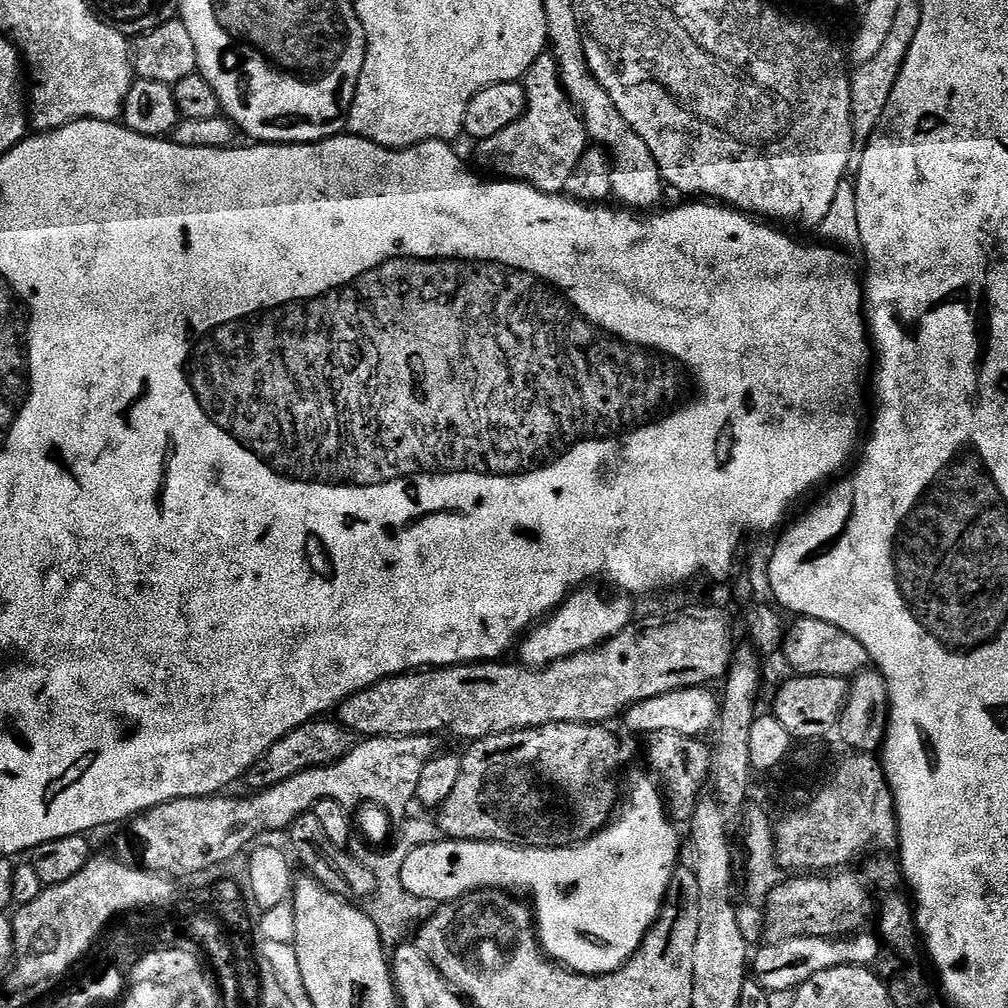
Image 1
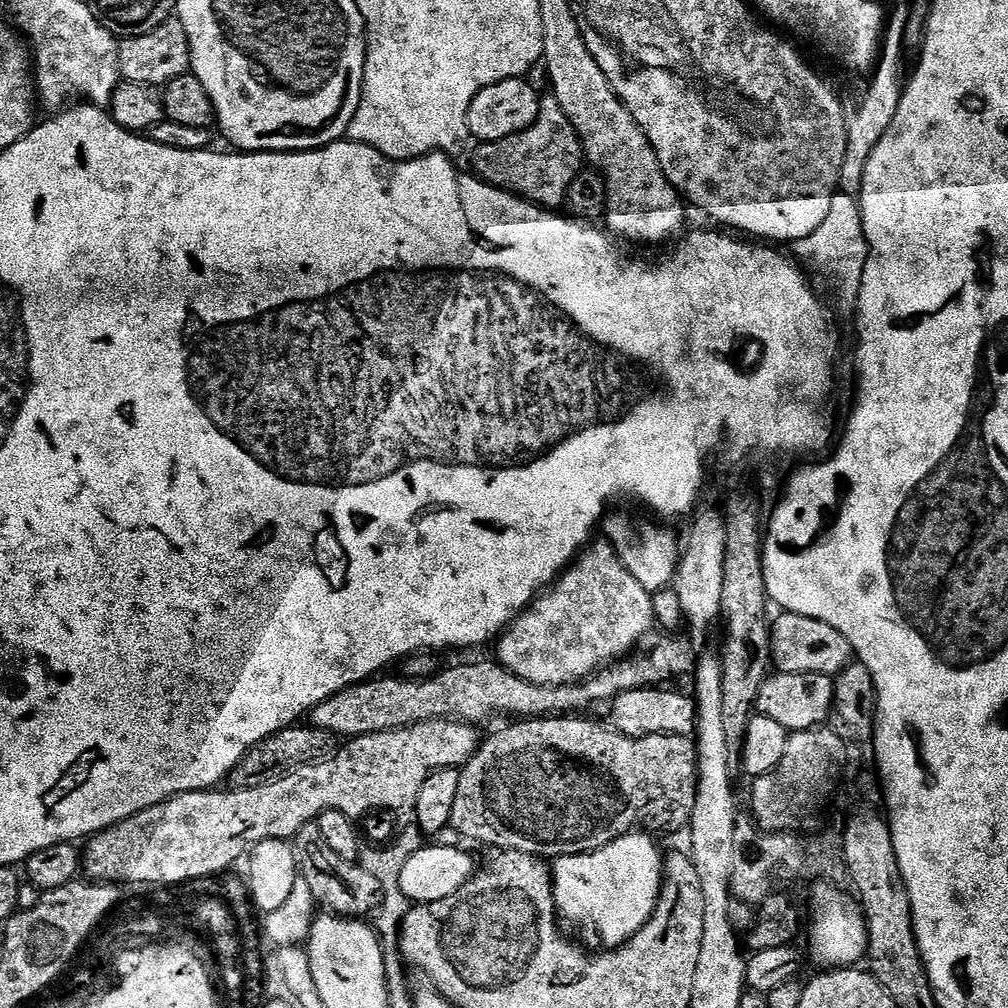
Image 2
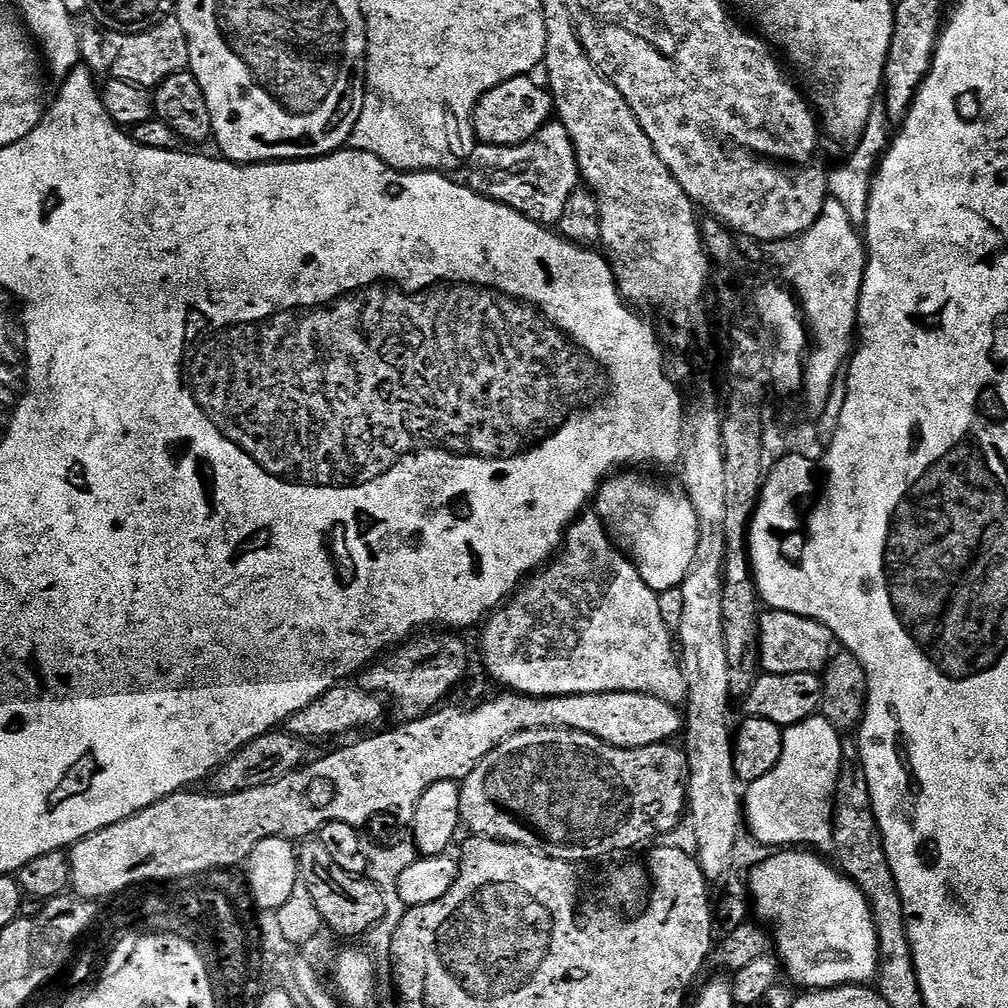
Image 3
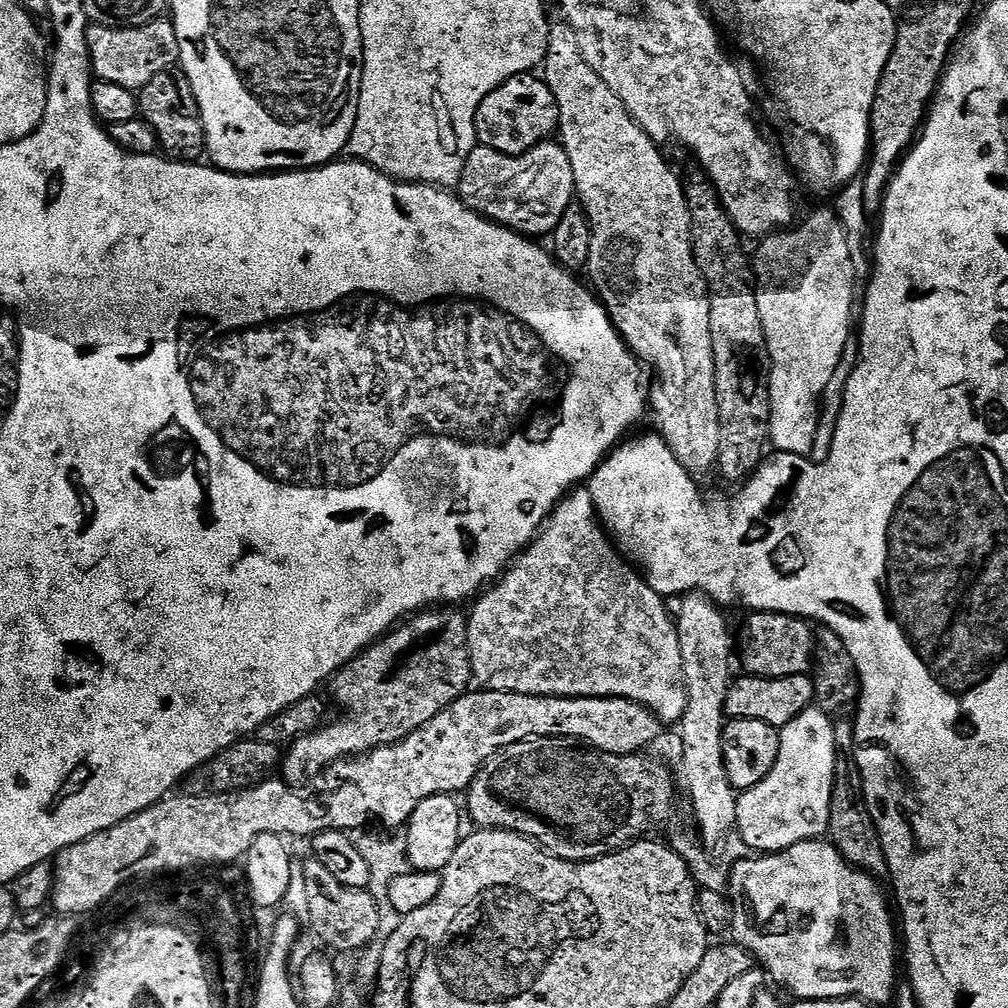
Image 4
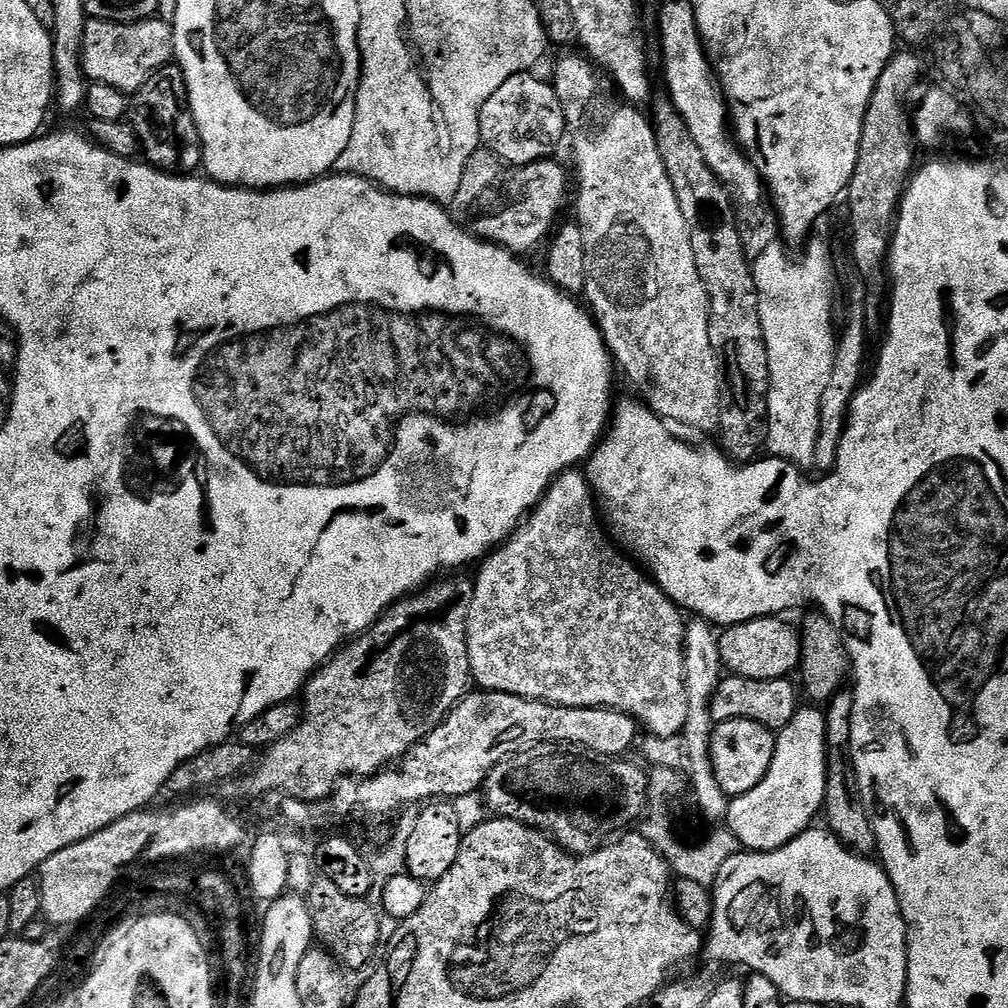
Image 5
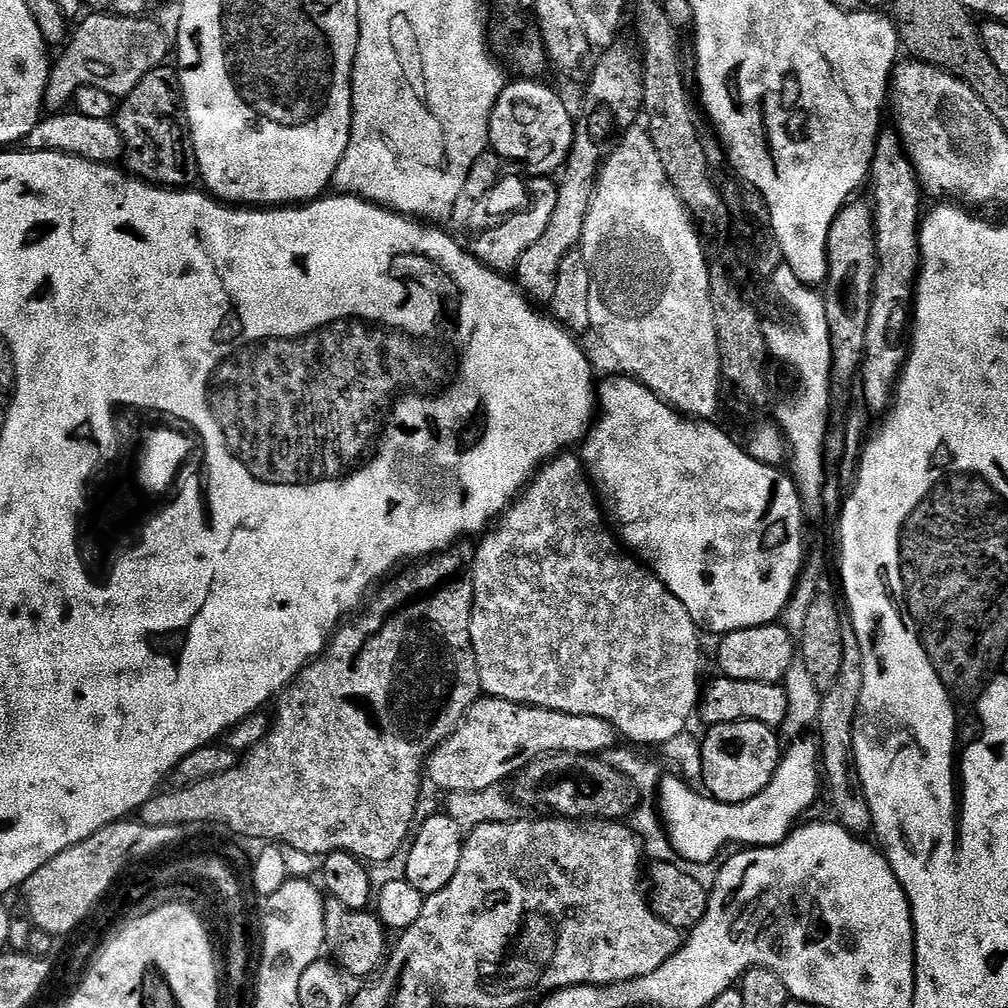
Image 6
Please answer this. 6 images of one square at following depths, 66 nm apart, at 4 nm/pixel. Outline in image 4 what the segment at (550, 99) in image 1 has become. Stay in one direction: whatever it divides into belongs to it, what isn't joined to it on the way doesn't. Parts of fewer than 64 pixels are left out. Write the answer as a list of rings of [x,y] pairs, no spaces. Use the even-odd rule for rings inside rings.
[[[545,142],[521,156],[490,150],[488,156],[486,176],[492,188],[482,197],[468,198],[468,207],[521,236],[544,238],[540,236],[555,233],[558,222],[562,222],[562,214],[566,214],[576,196],[574,166],[570,166],[563,144]]]

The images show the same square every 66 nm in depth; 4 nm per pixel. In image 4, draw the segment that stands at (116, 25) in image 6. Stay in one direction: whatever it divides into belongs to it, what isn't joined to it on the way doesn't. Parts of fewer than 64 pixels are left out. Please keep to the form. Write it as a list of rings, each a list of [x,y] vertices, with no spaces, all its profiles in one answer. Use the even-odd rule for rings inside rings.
[[[168,18],[137,28],[89,27],[88,49],[96,80],[114,82],[117,86],[126,86],[133,90],[143,90],[150,78],[169,71],[180,58],[178,34]]]

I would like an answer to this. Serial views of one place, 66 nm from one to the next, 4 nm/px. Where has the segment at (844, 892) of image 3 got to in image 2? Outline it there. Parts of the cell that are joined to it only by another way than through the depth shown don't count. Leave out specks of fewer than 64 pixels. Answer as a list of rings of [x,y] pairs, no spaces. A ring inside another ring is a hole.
[[[820,886],[812,896],[812,925],[808,928],[808,952],[820,970],[835,970],[837,968],[851,968],[859,965],[868,954],[868,931],[864,914],[860,905],[851,895],[846,895],[841,889],[833,886]]]

